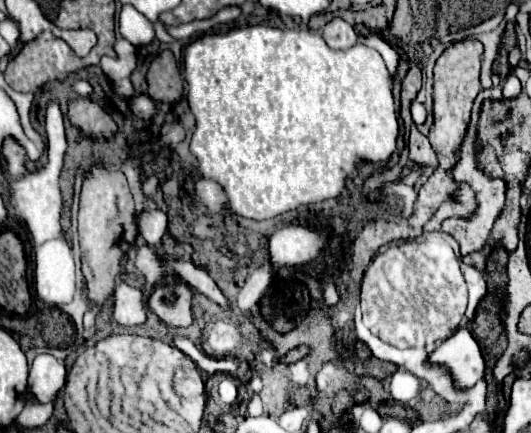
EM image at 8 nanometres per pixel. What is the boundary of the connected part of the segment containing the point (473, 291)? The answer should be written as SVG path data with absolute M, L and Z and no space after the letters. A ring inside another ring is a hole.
M460 263L462 267L462 273L464 273L464 279L468 283L468 293L470 293L470 301L468 301L468 311L462 319L462 325L466 325L472 317L474 317L474 311L476 311L476 305L480 303L480 299L486 295L486 281L484 281L484 273L478 271L474 265L466 265L466 263Z

